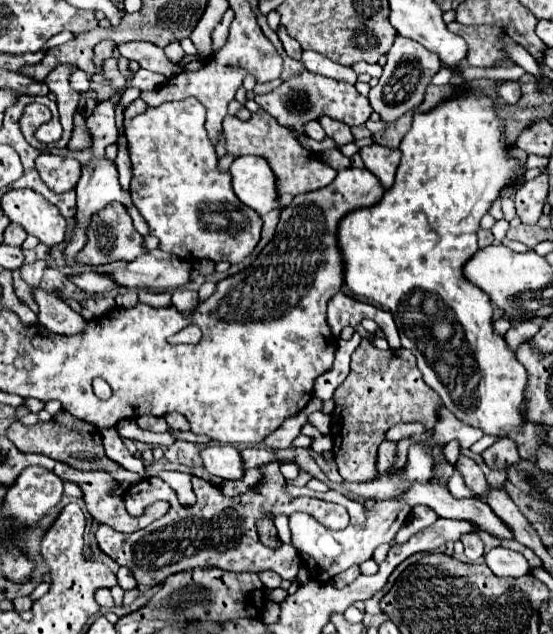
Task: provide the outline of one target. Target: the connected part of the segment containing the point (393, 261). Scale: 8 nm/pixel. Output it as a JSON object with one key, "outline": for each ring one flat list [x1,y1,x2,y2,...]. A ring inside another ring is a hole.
{"outline":[[475,90,453,96,431,112,415,114,413,126,399,146,403,156,393,186,385,190,377,204,351,210,337,226,337,248,343,258,345,286,353,294,381,308,389,308,401,334,401,346,413,352,425,384,441,396,449,412,463,424,495,436,507,436,509,430,519,430,525,422,521,402,527,372,515,354,507,350,503,336,493,332,493,306,489,296,467,282,461,268,477,252,479,220,499,200,499,190,509,180,523,180,525,170,519,170,515,160,505,158,507,146,501,144,501,134,503,126,495,116,493,102]]}

